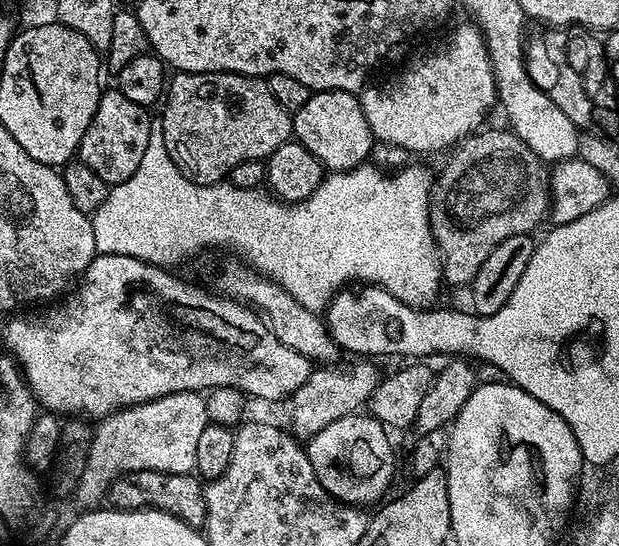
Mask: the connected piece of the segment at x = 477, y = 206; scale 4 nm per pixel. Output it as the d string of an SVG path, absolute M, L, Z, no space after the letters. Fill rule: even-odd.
M509 130L482 131L465 137L449 153L450 161L432 184L430 233L440 249L447 285L470 285L484 258L504 238L533 233L533 228L547 219L550 210L548 172L543 161Z

